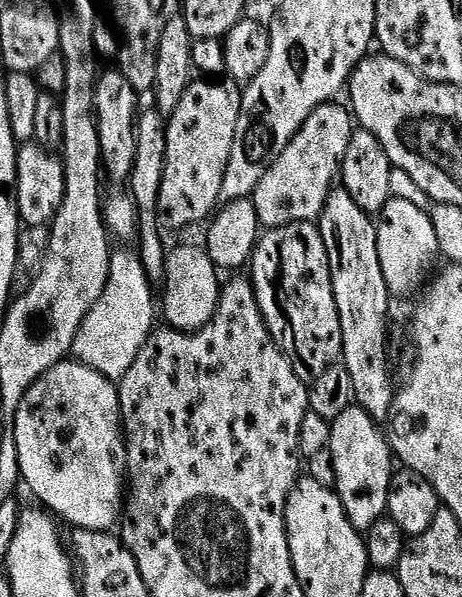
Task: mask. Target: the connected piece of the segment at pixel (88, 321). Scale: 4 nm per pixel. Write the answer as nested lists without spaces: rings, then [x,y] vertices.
[[[113,249],[106,288],[82,320],[72,345],[75,361],[107,378],[124,378],[153,332],[152,321],[158,318],[158,306],[152,303],[152,293],[154,287],[148,281],[146,268],[142,268],[139,253],[135,249]]]

